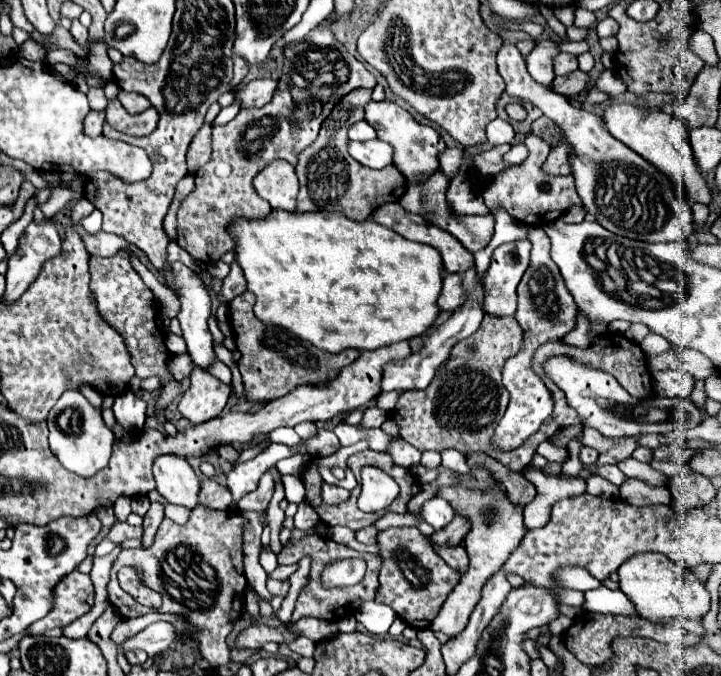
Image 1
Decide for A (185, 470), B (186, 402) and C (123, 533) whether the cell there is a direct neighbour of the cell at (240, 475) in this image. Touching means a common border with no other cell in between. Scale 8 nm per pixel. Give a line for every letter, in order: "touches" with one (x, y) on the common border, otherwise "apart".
A: apart
B: apart
C: apart

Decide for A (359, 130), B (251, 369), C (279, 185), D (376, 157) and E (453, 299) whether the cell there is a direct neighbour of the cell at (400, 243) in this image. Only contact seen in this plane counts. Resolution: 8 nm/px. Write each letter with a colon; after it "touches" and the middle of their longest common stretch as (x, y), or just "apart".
A: apart
B: touches (293, 333)
C: touches (283, 209)
D: apart
E: touches (440, 292)

